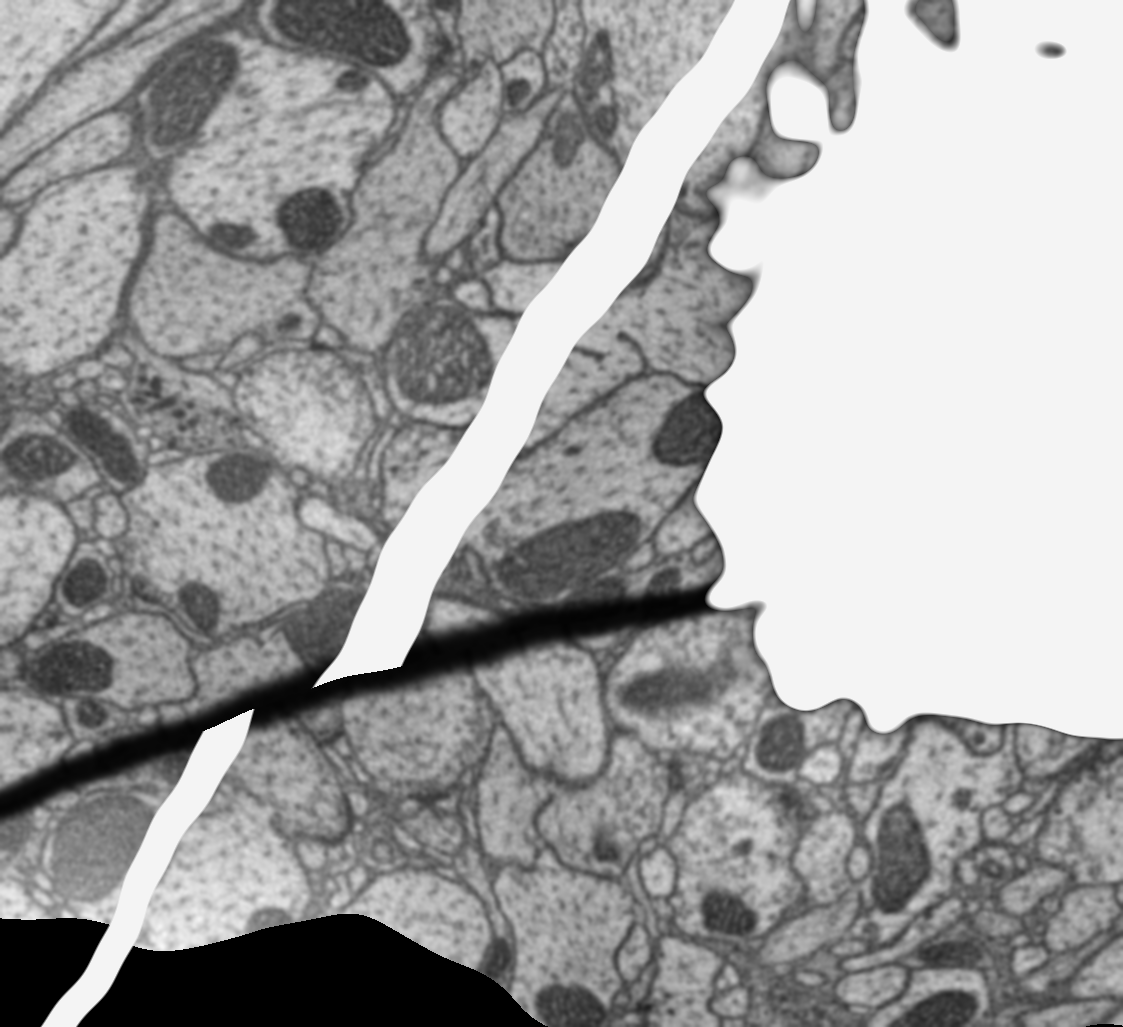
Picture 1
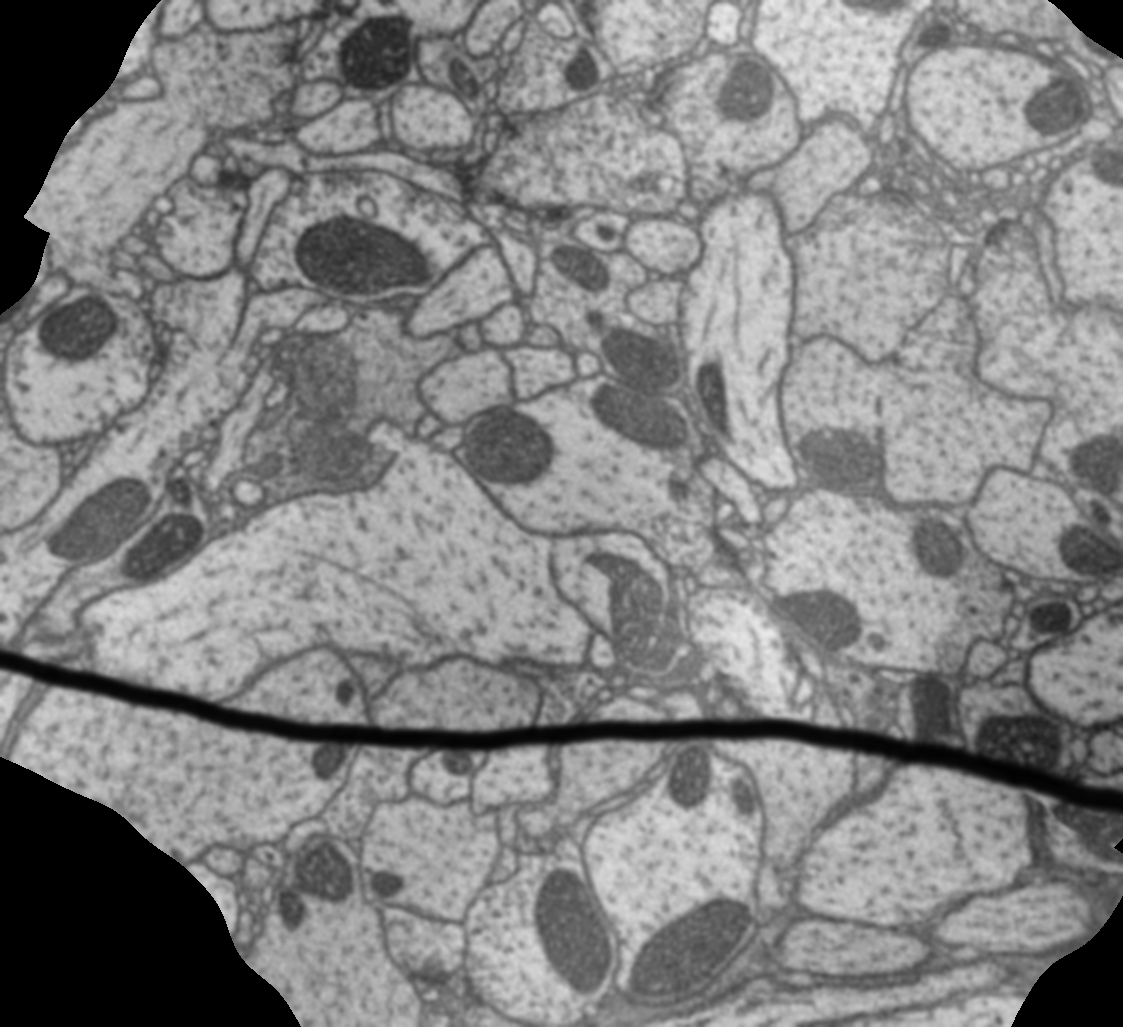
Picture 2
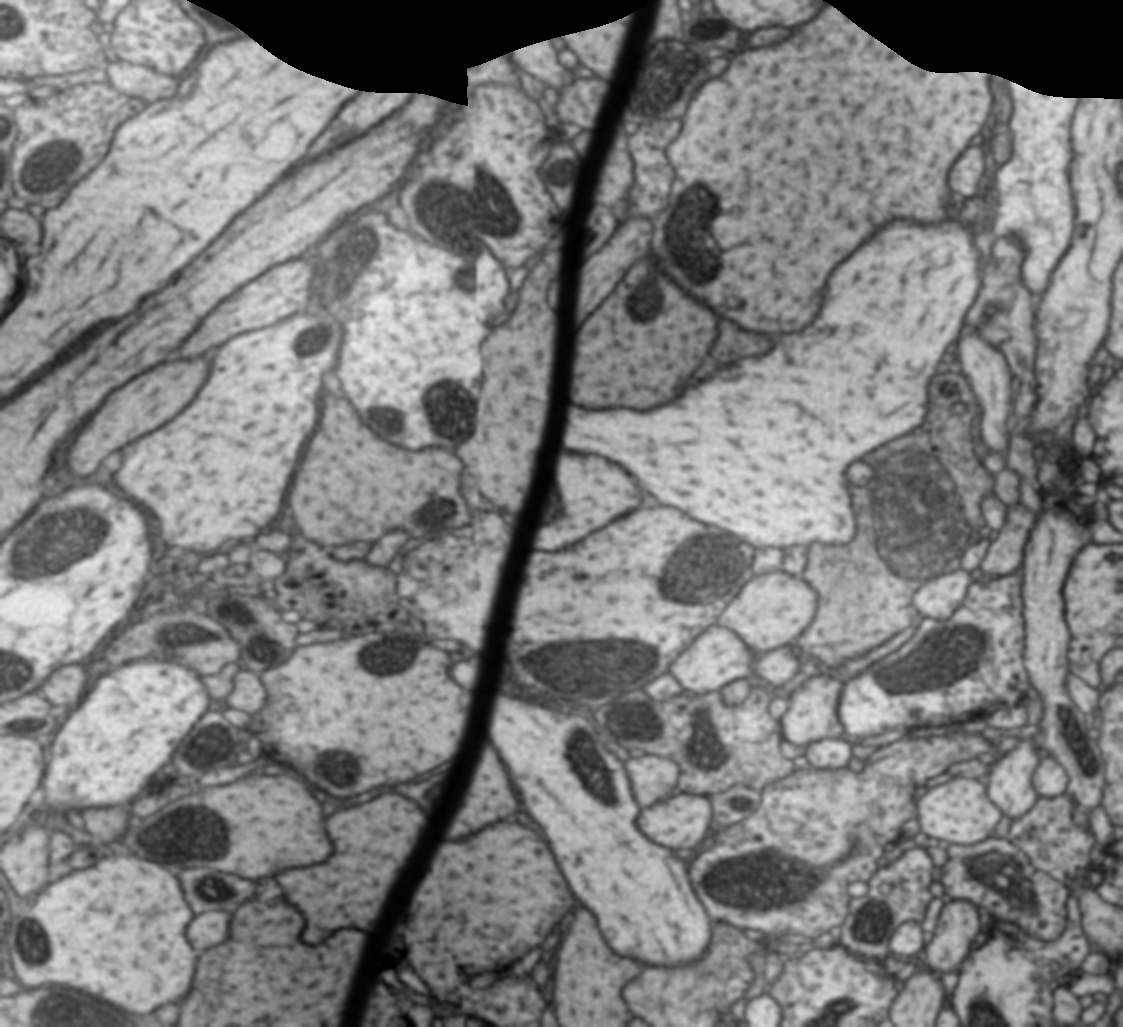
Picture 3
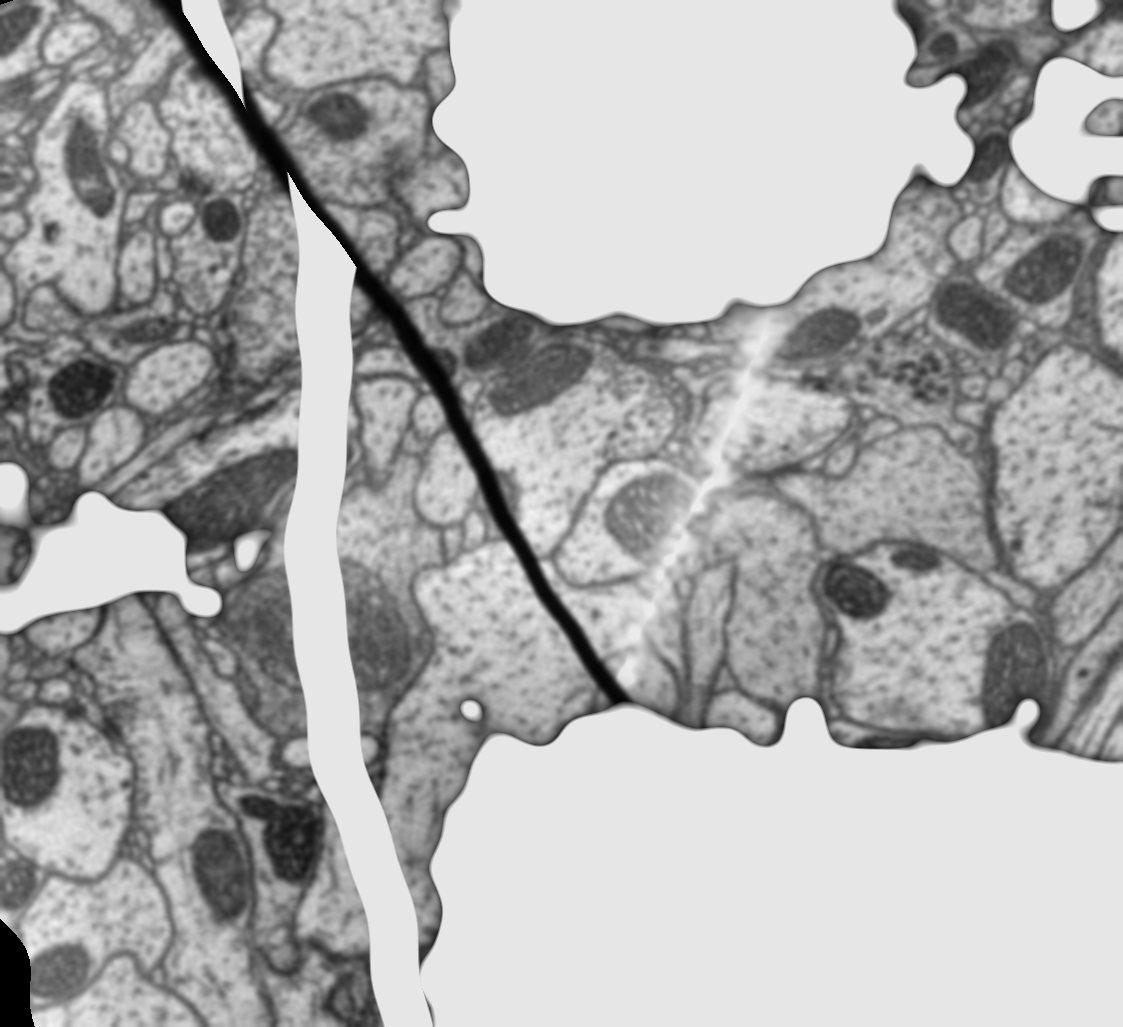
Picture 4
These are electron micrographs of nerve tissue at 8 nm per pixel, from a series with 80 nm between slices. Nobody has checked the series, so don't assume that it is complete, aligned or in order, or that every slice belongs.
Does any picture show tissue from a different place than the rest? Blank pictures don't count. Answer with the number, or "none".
none

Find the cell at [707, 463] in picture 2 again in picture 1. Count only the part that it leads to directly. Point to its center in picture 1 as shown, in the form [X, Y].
[314, 513]

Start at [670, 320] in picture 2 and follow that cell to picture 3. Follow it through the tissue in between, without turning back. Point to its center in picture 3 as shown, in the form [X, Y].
[652, 776]

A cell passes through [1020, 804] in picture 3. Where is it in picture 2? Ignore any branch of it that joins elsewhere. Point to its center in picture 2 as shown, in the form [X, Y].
[351, 126]

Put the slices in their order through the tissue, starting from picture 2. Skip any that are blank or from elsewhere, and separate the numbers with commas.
2, 4, 1, 3

